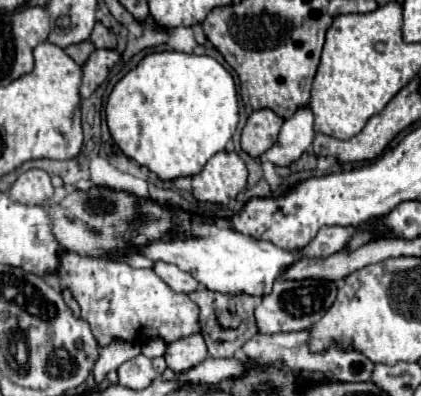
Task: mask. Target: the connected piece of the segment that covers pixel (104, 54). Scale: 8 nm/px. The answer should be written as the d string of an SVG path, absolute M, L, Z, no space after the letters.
M99 49L95 51L89 61L83 65L83 83L81 83L81 97L89 97L109 75L109 69L121 59L115 49Z

